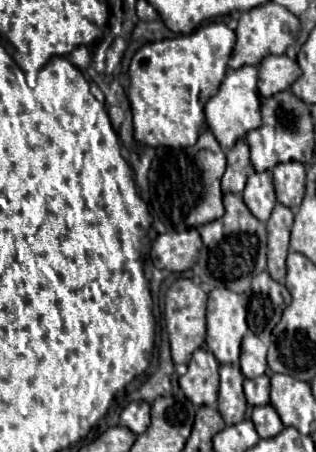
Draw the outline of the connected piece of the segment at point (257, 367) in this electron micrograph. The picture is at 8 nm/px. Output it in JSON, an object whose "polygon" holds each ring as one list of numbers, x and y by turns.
{"polygon":[[247,333,245,341,241,341,241,371,245,377,253,379,265,373,267,369,267,345,255,335]]}

